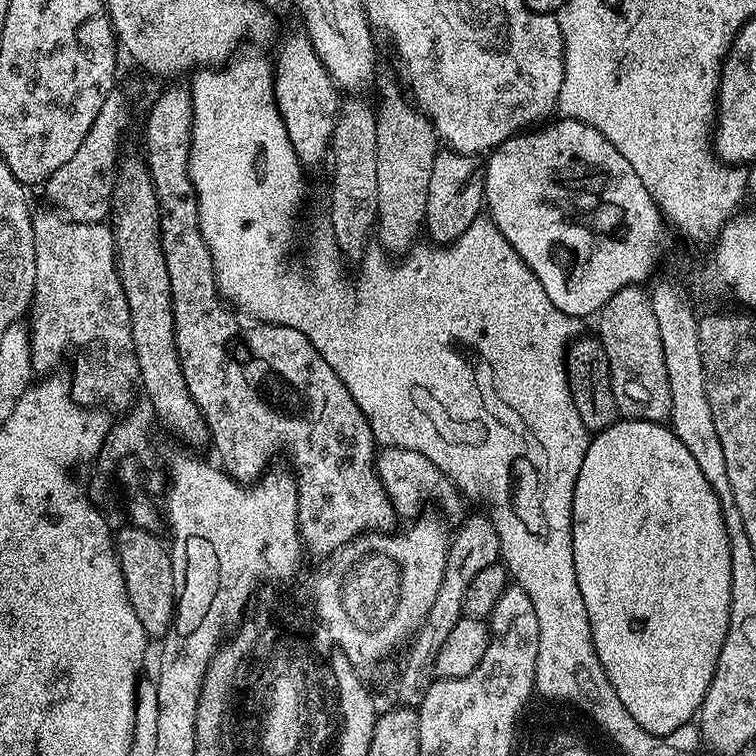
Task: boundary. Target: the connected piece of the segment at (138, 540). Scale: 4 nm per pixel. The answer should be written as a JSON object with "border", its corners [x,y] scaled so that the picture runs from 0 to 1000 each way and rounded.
{"border":[[[165,696],[151,709],[153,741],[167,770],[167,786],[188,833],[197,844],[216,844],[230,829],[233,819],[233,790],[235,787],[235,751],[224,721],[210,714],[205,702],[196,702],[176,696]]]}

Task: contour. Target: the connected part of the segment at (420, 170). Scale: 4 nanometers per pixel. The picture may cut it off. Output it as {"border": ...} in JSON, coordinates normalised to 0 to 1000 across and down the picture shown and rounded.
{"border":[[[513,106],[505,111],[501,112],[503,140],[500,138],[496,144],[500,172],[501,280],[497,315],[511,333],[530,339],[549,324],[553,315],[550,312],[554,304],[557,308],[561,296],[569,229],[574,226],[574,209],[579,200],[579,181],[566,155],[542,136],[528,110],[524,112],[521,107]]]}

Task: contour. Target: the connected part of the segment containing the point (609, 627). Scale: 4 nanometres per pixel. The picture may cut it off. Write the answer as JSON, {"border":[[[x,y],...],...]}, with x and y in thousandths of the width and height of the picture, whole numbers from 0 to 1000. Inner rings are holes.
{"border":[[[820,553],[779,581],[775,606],[770,606],[770,622],[765,622],[765,638],[759,643],[757,726],[759,759],[765,765],[765,780],[770,780],[770,796],[775,802],[791,876],[796,876],[802,886],[807,907],[812,907],[817,923],[823,923],[823,934],[833,939],[833,950],[839,950],[849,966],[866,974],[885,974],[902,959],[917,956],[934,923],[934,913],[939,913],[950,865],[955,865],[955,849],[960,849],[960,833],[966,828],[966,712],[951,659],[944,653],[939,638],[934,638],[913,595],[902,590],[888,565],[865,556]]]}

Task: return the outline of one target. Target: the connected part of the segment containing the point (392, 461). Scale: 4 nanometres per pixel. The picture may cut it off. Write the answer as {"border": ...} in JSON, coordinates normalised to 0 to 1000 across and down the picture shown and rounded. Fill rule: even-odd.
{"border":[[[507,591],[497,604],[497,624],[507,640],[517,667],[522,669],[528,684],[537,684],[537,688],[550,687],[560,681],[561,667],[571,664],[581,669],[579,673],[594,689],[602,690],[612,687],[614,665],[611,653],[603,640],[583,623],[563,601],[548,595],[537,595],[532,591]],[[598,687],[598,688],[597,688]]]}

